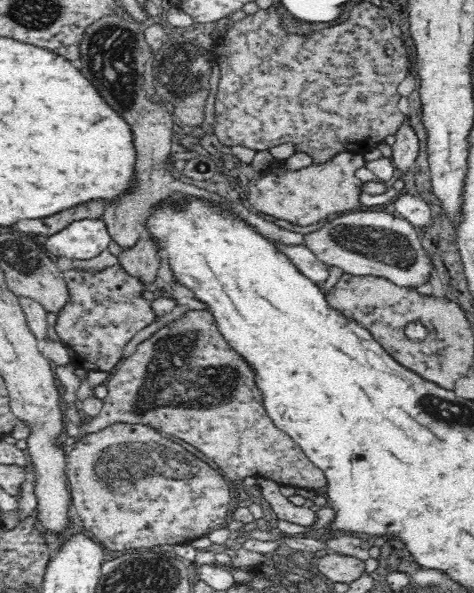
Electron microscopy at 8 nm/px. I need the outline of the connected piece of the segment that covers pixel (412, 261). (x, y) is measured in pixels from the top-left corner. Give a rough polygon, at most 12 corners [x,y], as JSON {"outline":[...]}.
{"outline":[[391,209],[303,235],[328,268],[421,285],[432,265]]}

